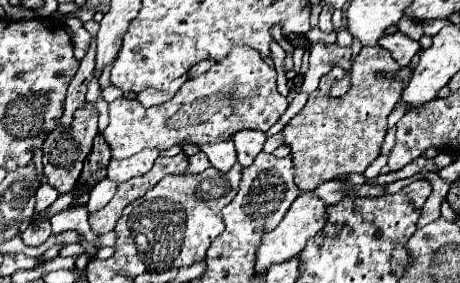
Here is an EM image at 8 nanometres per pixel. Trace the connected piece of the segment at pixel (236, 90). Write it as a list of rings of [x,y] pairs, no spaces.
[[[236,46],[224,60],[212,64],[208,72],[190,78],[170,102],[146,110],[138,100],[114,100],[110,104],[110,124],[104,130],[104,140],[116,160],[128,158],[144,148],[168,150],[176,144],[202,146],[228,140],[244,128],[266,132],[278,122],[286,108],[288,100],[276,90],[276,70],[268,66],[256,50]]]

